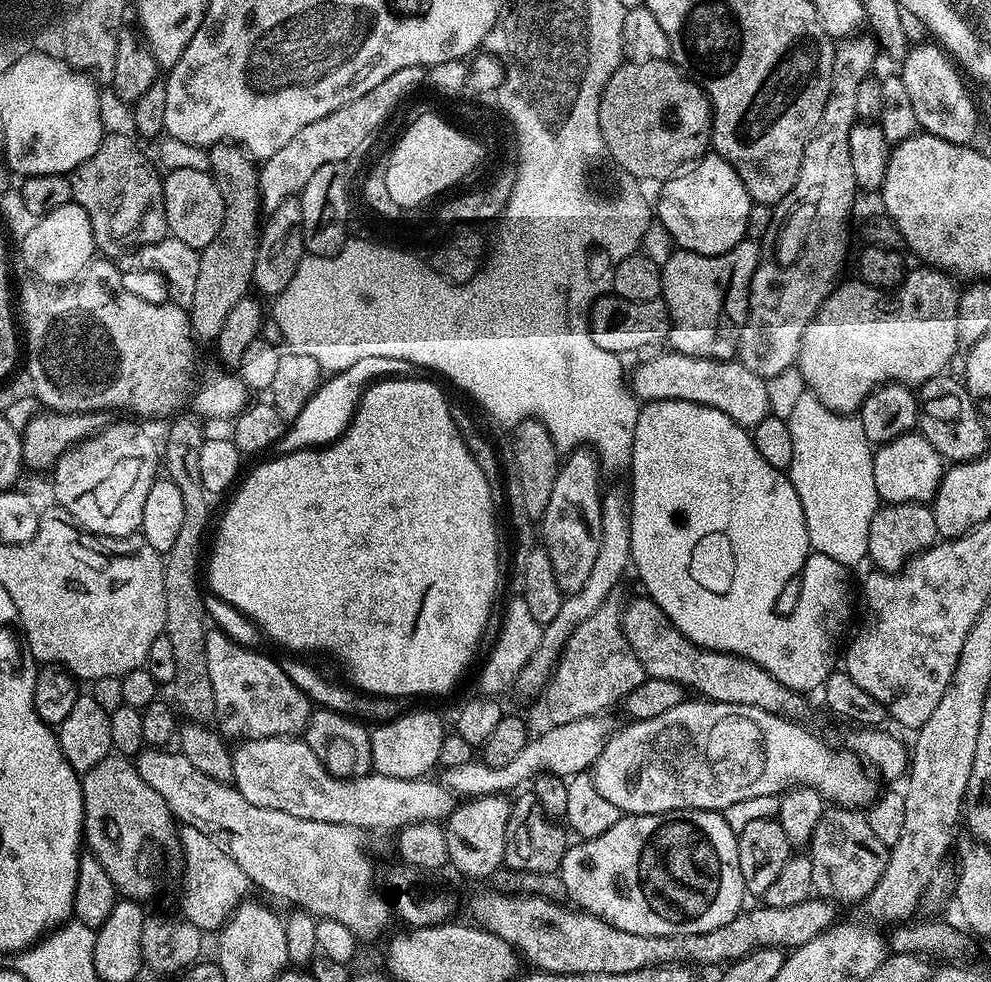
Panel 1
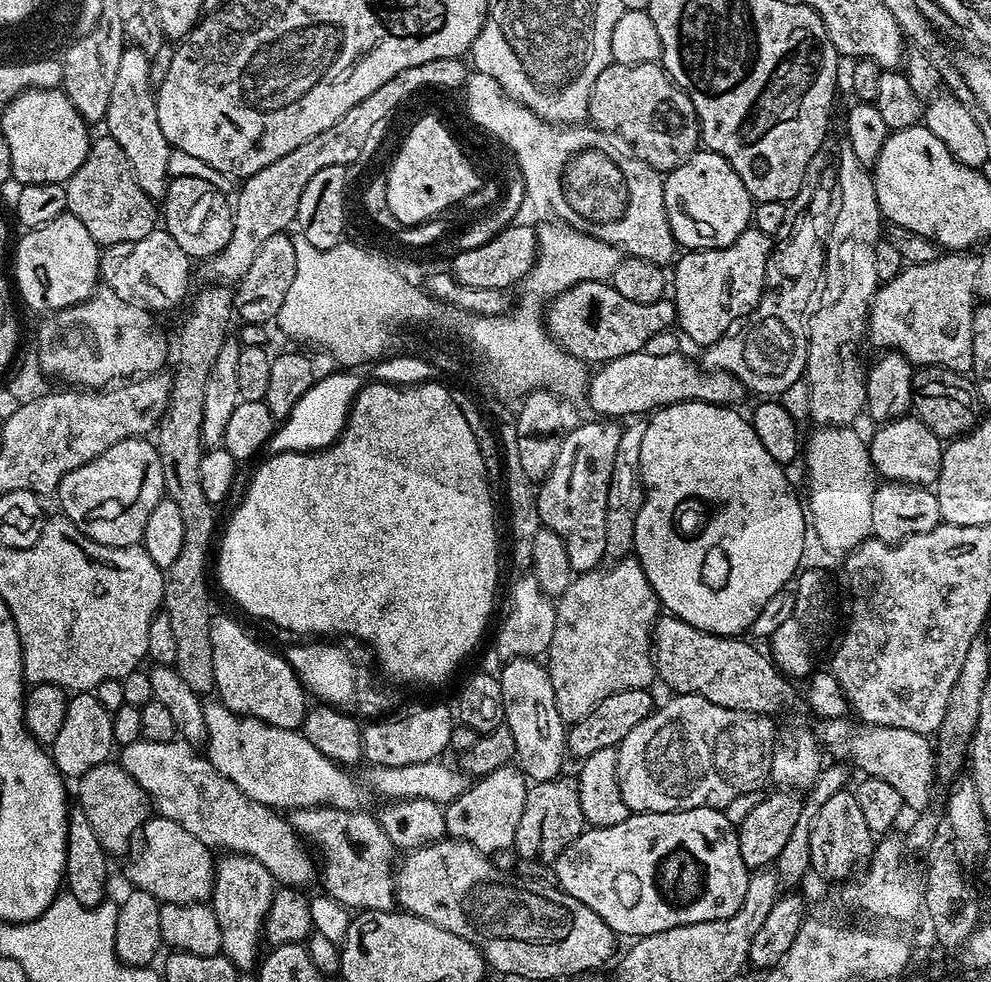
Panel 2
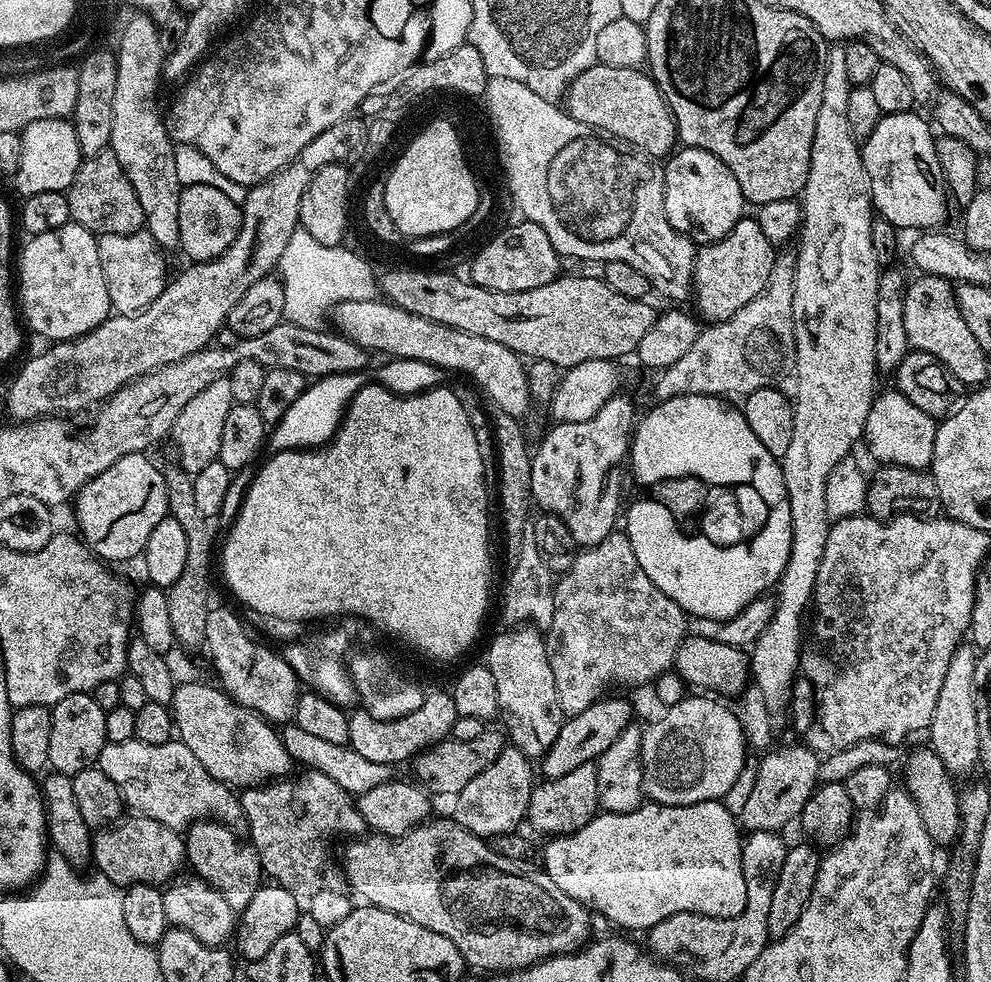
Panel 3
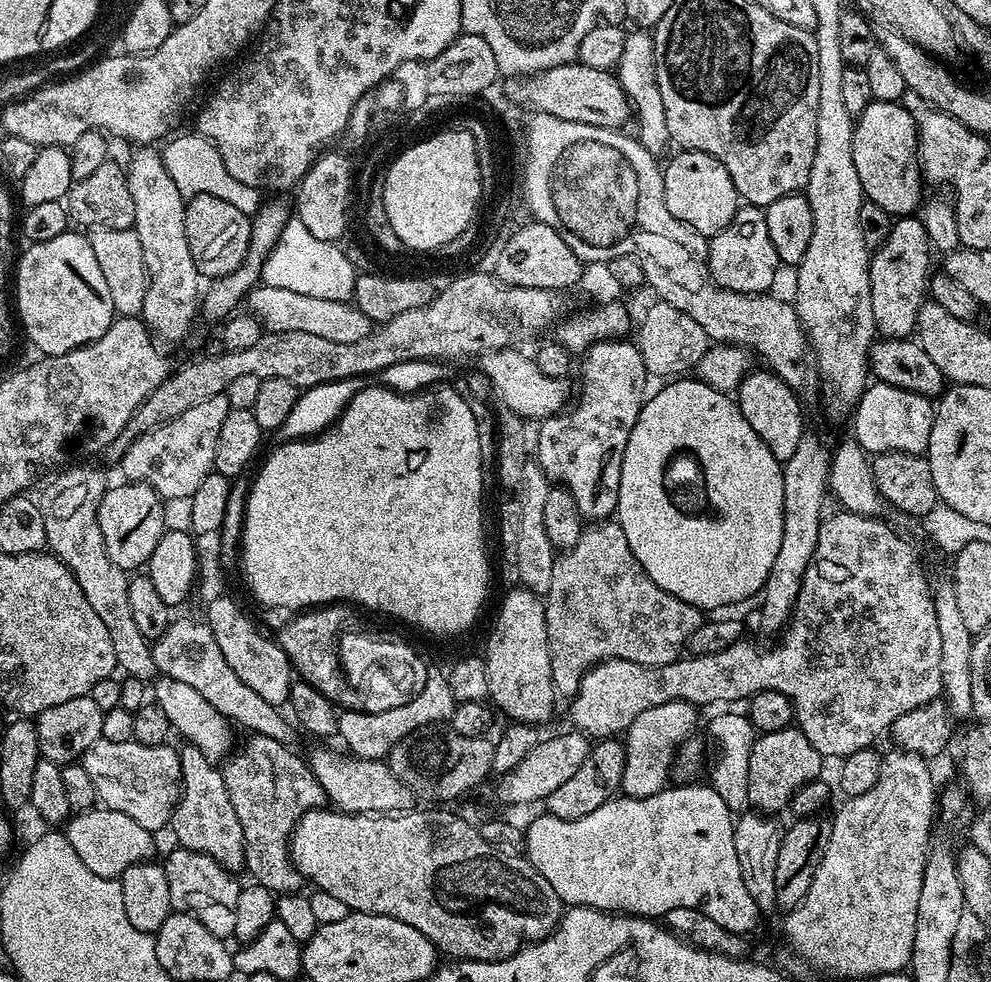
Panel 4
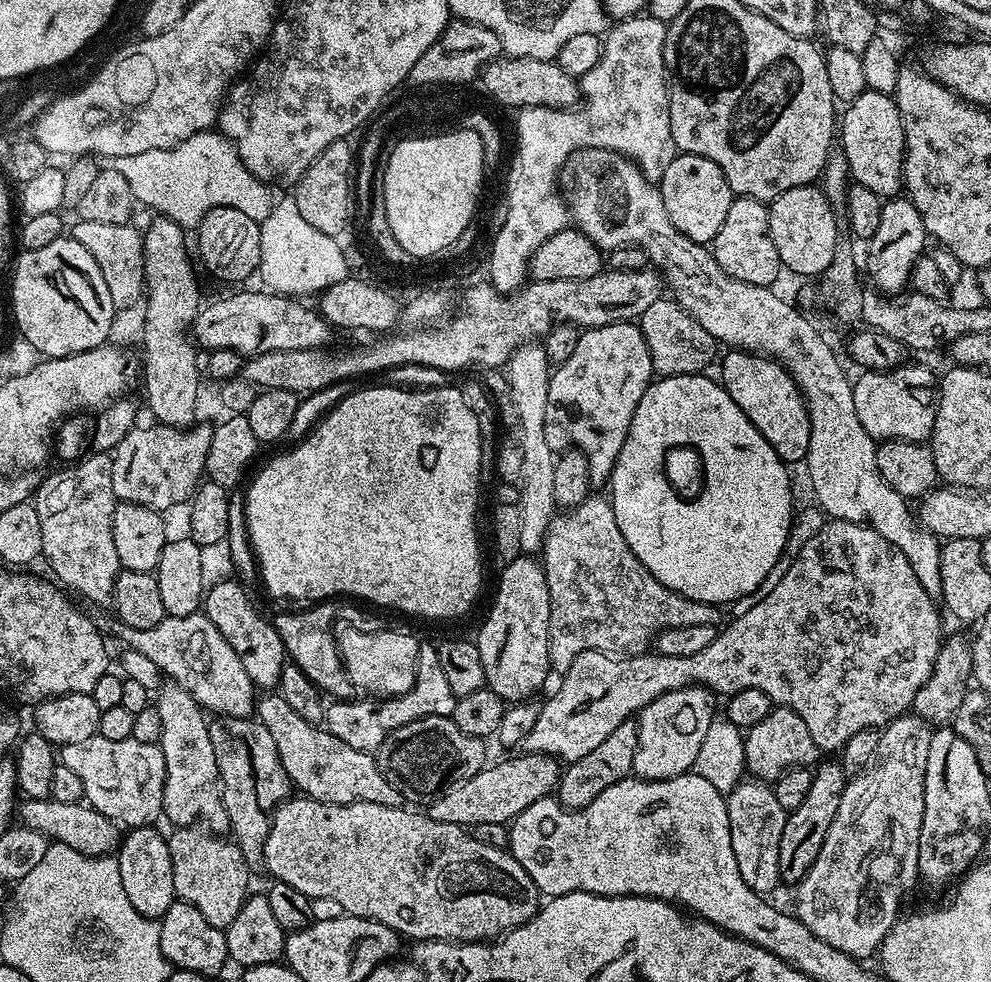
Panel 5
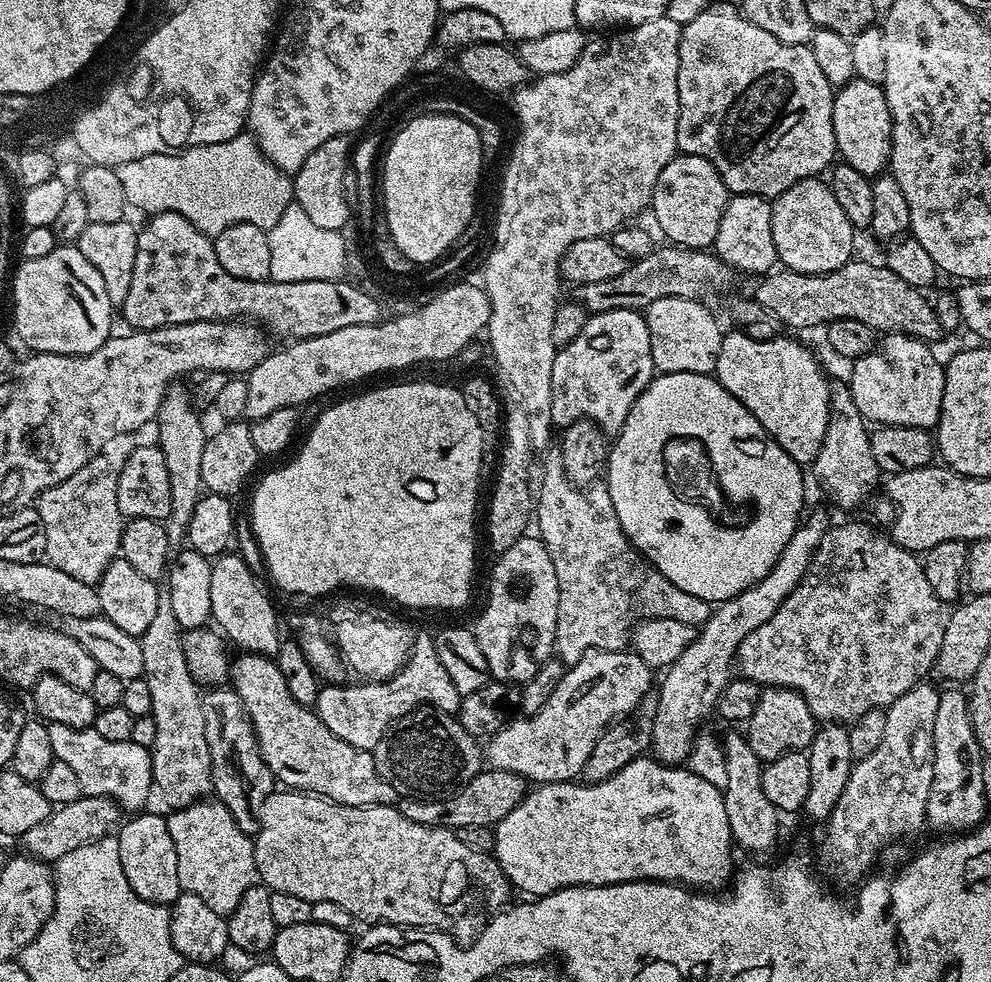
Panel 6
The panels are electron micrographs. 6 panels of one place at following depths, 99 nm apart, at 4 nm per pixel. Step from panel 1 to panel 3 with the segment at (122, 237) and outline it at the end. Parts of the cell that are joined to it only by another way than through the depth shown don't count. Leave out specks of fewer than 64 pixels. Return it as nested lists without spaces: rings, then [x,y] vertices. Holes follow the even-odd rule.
[[[110,150],[89,156],[81,163],[66,195],[72,220],[97,237],[130,234],[144,228],[144,215],[138,202],[138,194],[134,194],[134,186],[130,186],[130,178],[126,178],[122,162],[118,162],[118,158]]]

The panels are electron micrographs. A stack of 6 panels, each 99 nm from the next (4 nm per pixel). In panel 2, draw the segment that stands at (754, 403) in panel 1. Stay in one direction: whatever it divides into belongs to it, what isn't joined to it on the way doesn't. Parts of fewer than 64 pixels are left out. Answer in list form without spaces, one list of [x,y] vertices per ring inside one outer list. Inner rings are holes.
[[[683,351],[657,358],[654,354],[635,352],[608,360],[591,373],[586,389],[588,404],[600,418],[623,418],[632,414],[651,414],[661,406],[701,400],[707,404],[739,405],[746,389],[734,374],[702,370],[699,363],[684,357]]]

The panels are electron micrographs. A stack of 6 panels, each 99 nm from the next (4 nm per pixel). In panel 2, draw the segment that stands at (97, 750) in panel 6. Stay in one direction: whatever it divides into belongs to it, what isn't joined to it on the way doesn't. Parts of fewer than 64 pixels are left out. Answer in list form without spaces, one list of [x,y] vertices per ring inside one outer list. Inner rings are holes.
[[[177,738],[170,742],[150,742],[138,739],[119,749],[120,767],[138,782],[157,813],[190,830],[213,850],[249,856],[270,870],[277,885],[307,889],[318,868],[308,857],[309,849],[298,839],[291,823],[277,809],[252,801],[226,777],[218,772],[193,745]]]

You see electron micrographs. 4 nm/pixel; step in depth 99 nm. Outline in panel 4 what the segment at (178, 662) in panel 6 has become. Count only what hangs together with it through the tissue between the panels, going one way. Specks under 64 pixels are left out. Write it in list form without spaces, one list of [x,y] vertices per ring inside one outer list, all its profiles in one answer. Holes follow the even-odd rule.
[[[185,743],[183,747],[179,749],[178,769],[182,791],[180,800],[172,811],[170,832],[176,835],[175,843],[179,847],[194,850],[198,854],[206,854],[229,872],[239,873],[244,868],[242,825],[238,823],[238,814],[234,814],[234,805],[230,803],[224,773],[202,754],[198,746]]]

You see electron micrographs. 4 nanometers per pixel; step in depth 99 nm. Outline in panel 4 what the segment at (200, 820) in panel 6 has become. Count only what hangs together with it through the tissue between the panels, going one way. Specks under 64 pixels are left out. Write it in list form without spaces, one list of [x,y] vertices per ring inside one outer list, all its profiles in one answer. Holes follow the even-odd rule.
[[[179,846],[173,849],[173,852],[162,860],[166,882],[170,882],[170,902],[173,909],[198,918],[198,922],[202,922],[202,926],[206,926],[210,934],[221,938],[234,937],[241,881],[236,881],[237,877],[233,873],[206,854],[198,854],[194,850]]]

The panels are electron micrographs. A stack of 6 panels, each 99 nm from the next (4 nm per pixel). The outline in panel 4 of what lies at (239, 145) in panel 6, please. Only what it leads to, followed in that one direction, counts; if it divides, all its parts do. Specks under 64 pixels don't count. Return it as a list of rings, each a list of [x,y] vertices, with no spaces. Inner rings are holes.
[[[199,134],[175,136],[173,135],[163,145],[165,148],[162,148],[162,155],[166,170],[170,170],[170,178],[174,178],[174,186],[178,186],[178,190],[185,198],[198,194],[214,194],[214,198],[222,198],[222,202],[230,202],[230,206],[238,206],[238,210],[242,210],[242,214],[246,214],[250,218],[256,215],[262,203],[261,189],[251,188],[238,182],[238,178],[234,178],[234,174],[230,174],[230,170],[226,170],[226,162],[222,158],[222,154],[218,154],[218,150],[211,140],[207,140],[205,136]]]

